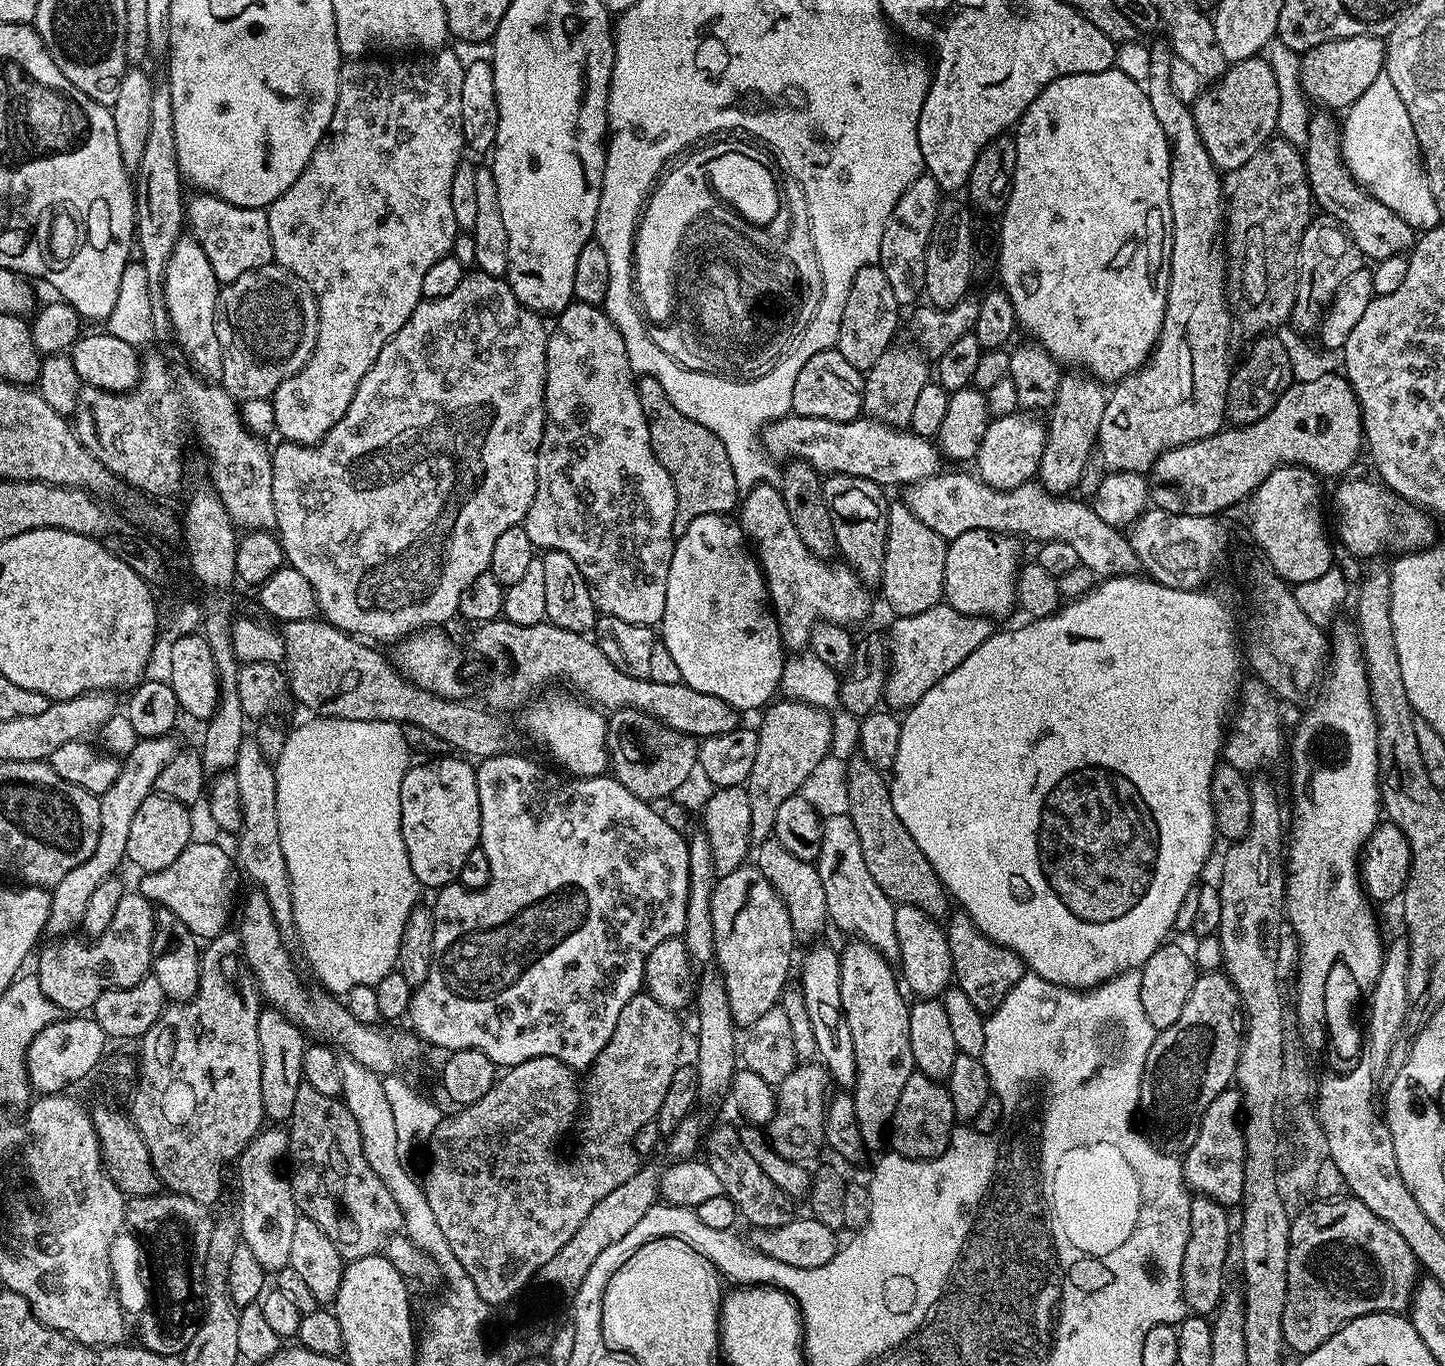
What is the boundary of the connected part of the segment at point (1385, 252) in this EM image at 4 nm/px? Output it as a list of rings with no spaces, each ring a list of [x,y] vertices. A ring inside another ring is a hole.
[[[1328,110],[1313,111],[1308,143],[1302,150],[1304,169],[1308,172],[1308,184],[1312,187],[1315,207],[1319,211],[1321,208],[1325,217],[1335,220],[1356,243],[1361,257],[1368,259],[1369,256],[1369,261],[1375,262],[1411,252],[1412,245],[1418,239],[1416,229],[1411,228],[1402,218],[1398,218],[1398,214],[1394,214],[1390,206],[1382,206],[1382,202],[1371,196],[1350,174],[1343,158],[1340,157],[1342,124],[1337,117],[1335,120],[1332,116],[1335,115]]]

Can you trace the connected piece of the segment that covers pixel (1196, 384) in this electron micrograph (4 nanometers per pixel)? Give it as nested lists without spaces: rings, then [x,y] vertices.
[[[1167,43],[1151,45],[1148,48],[1150,54],[1150,78],[1146,81],[1146,91],[1150,98],[1150,106],[1154,109],[1154,115],[1162,125],[1166,134],[1166,142],[1170,150],[1170,210],[1172,211],[1172,253],[1170,254],[1170,274],[1168,275],[1168,293],[1166,294],[1166,314],[1162,322],[1160,337],[1156,339],[1156,346],[1152,355],[1136,371],[1125,376],[1122,380],[1115,381],[1116,388],[1107,393],[1106,414],[1102,414],[1102,426],[1100,427],[1100,438],[1098,441],[1098,457],[1104,463],[1108,472],[1138,472],[1147,473],[1156,460],[1166,450],[1174,450],[1183,444],[1198,442],[1202,438],[1210,438],[1216,432],[1221,431],[1226,424],[1226,413],[1228,411],[1228,384],[1232,380],[1234,371],[1234,360],[1232,364],[1232,328],[1234,329],[1234,317],[1228,302],[1226,291],[1226,252],[1222,247],[1222,233],[1226,228],[1226,188],[1222,183],[1221,173],[1214,166],[1210,154],[1206,154],[1206,146],[1202,146],[1202,138],[1196,129],[1194,114],[1191,107],[1178,94],[1172,85],[1172,61],[1174,52]]]

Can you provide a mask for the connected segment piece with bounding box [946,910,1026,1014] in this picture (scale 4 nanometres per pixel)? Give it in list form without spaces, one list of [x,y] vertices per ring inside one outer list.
[[[956,910],[947,917],[946,931],[952,955],[952,975],[955,983],[974,1002],[981,1012],[991,1013],[1006,998],[1006,994],[1026,975],[1026,965],[1014,950],[1003,948],[982,932],[963,910]]]

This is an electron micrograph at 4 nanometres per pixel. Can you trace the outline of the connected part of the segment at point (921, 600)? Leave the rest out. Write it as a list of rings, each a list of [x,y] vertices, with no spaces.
[[[903,502],[889,503],[886,511],[888,541],[878,588],[884,591],[885,602],[896,611],[897,617],[917,616],[922,614],[922,610],[930,610],[944,600],[949,541],[930,530],[926,522],[920,522]]]

